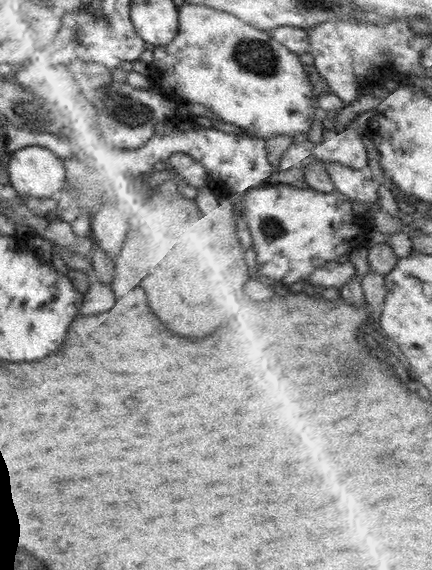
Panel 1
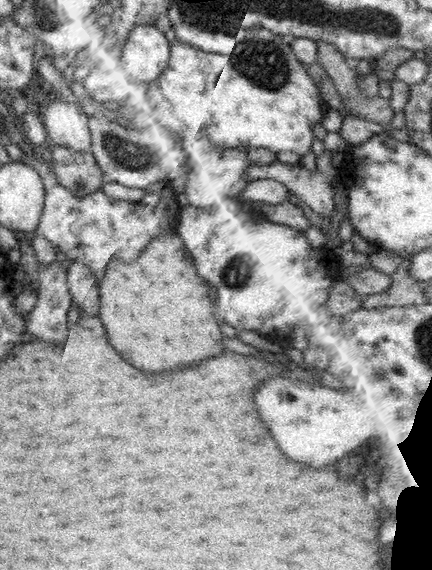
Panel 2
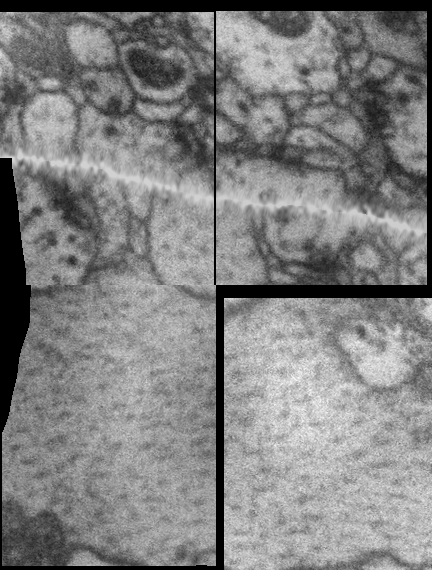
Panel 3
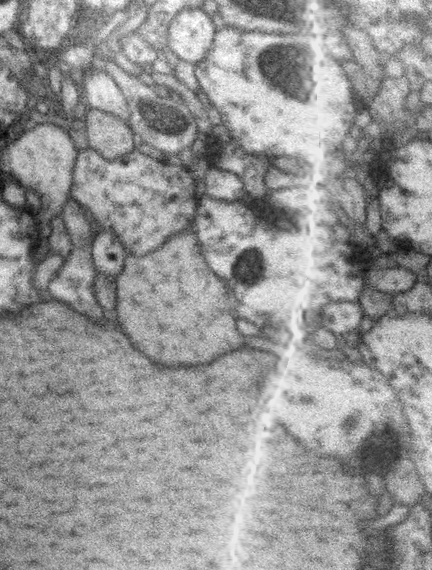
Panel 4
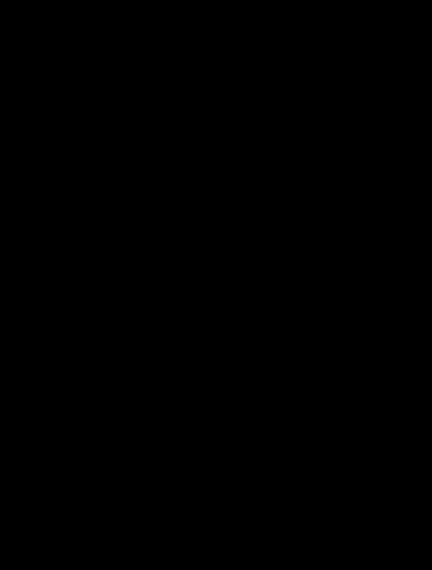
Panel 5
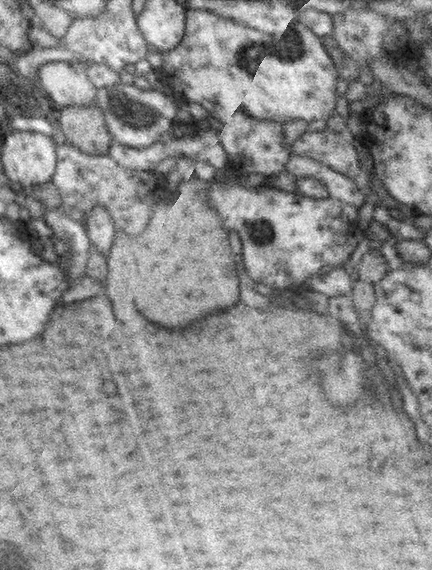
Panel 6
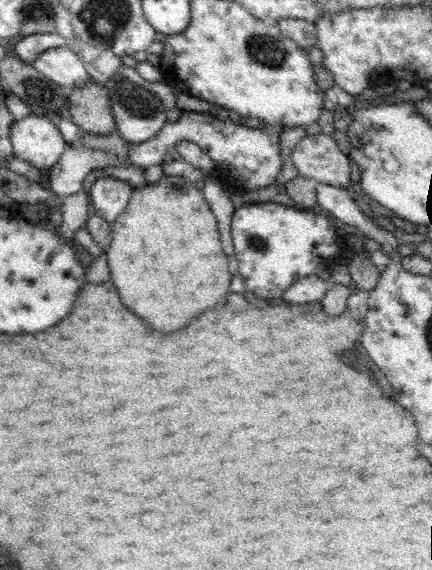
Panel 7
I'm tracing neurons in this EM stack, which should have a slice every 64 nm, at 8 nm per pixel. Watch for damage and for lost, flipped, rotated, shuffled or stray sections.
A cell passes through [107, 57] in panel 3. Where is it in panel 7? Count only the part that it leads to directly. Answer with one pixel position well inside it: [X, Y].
[61, 66]

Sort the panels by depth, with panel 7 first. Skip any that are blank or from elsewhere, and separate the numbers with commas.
7, 1, 6, 3, 2, 4

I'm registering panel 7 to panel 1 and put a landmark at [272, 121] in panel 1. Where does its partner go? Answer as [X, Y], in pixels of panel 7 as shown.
[283, 115]

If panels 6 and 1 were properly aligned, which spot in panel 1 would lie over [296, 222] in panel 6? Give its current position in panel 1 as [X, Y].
[306, 216]

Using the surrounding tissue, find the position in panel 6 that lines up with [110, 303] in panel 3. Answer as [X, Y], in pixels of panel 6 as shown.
[62, 356]

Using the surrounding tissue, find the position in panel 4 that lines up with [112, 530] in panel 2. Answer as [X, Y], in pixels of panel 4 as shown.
[119, 518]

